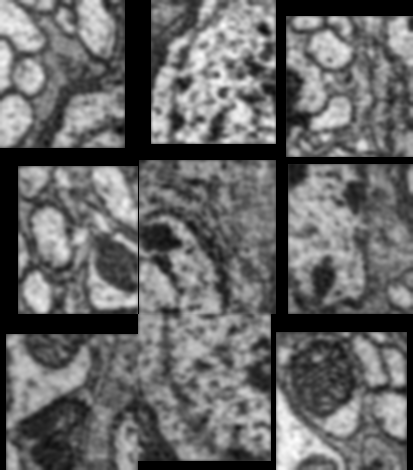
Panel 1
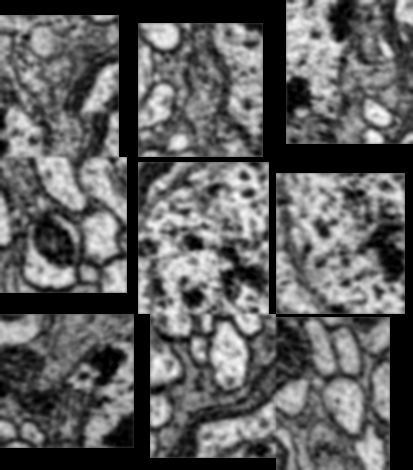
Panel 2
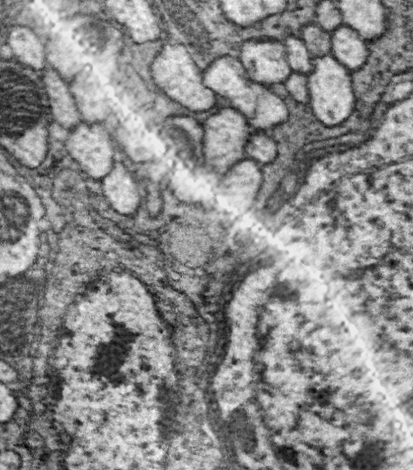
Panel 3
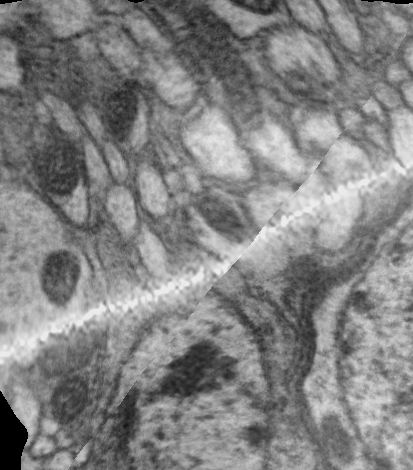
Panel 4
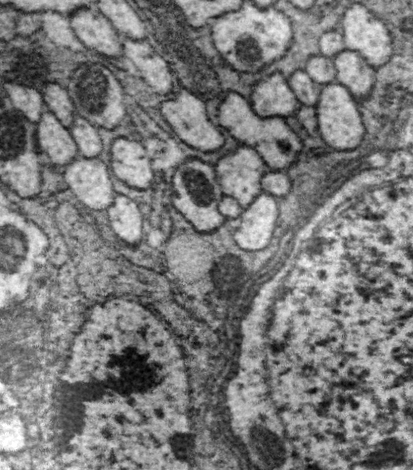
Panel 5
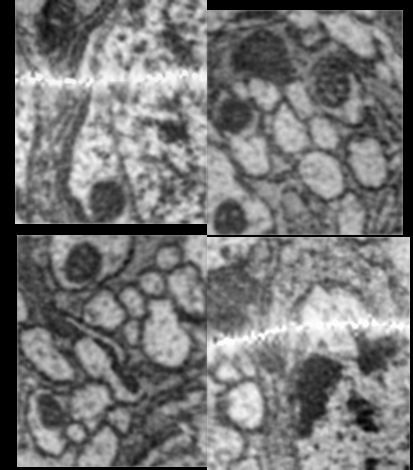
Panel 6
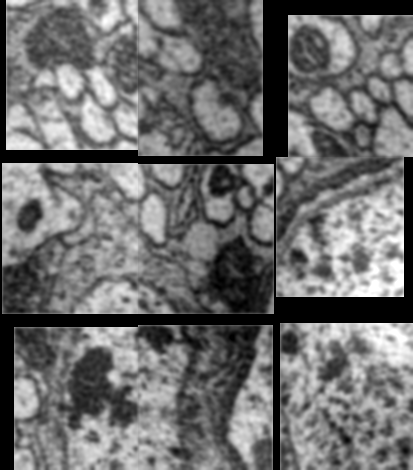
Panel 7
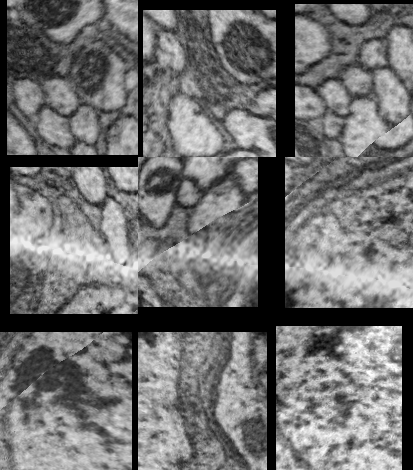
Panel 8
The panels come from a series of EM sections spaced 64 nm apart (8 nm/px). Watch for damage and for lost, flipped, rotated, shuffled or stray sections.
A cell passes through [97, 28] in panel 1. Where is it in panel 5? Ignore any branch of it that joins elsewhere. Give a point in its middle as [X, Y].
[338, 118]

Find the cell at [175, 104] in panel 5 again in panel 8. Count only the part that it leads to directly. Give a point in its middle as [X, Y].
[192, 131]

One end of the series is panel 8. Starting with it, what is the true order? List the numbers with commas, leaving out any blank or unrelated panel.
8, 7, 6, 5, 4, 3, 2, 1

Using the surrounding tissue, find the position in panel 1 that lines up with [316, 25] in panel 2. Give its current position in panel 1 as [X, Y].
[332, 205]

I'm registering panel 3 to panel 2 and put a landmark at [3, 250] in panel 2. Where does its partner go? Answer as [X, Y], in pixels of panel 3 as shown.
[144, 160]

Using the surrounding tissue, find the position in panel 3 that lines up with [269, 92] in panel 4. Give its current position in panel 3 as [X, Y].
[223, 44]

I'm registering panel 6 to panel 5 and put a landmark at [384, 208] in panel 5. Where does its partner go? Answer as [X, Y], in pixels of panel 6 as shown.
[205, 430]

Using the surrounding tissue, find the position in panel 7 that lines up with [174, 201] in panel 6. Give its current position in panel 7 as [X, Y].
[325, 450]

